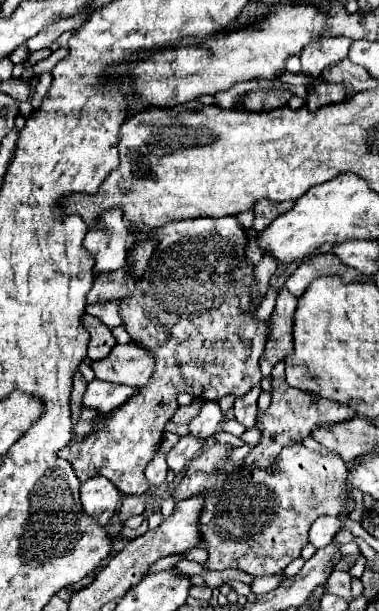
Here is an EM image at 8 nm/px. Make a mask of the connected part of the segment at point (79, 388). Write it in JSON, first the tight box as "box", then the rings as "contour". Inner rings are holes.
{"box":[72,379,86,425],"contour":[[[74,379],[74,389],[72,389],[72,423],[76,425],[80,419],[80,409],[82,409],[82,397],[86,391],[86,379]]]}

